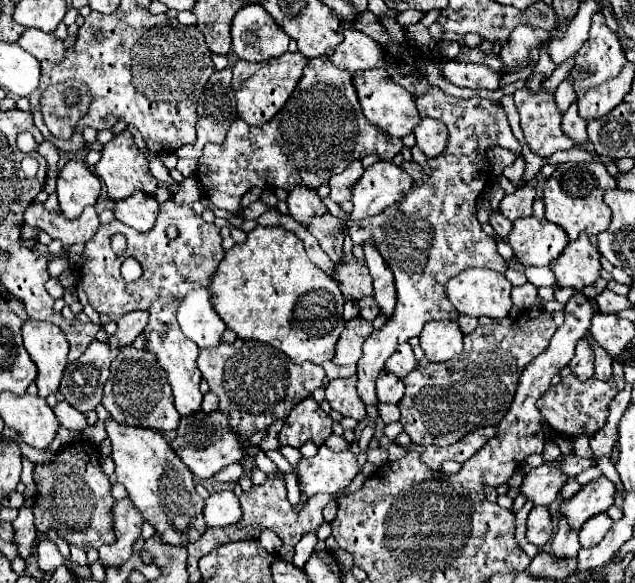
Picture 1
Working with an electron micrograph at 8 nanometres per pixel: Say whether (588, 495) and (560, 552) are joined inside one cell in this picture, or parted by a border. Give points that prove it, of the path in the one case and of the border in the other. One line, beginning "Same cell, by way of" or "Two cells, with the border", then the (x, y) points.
Two cells, with the border (561, 518), (566, 519), (566, 523), (569, 523), (570, 527), (574, 528), (574, 531), (578, 531)

